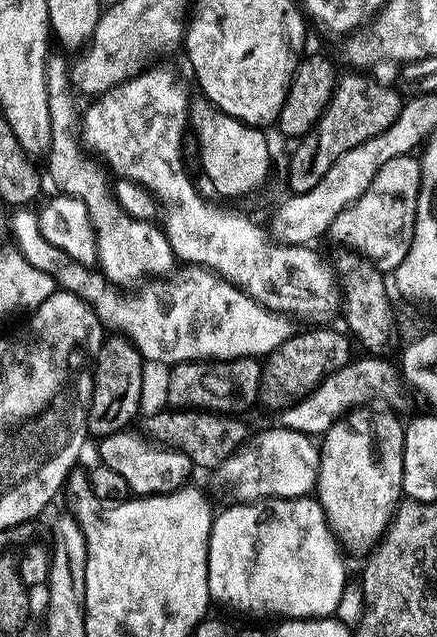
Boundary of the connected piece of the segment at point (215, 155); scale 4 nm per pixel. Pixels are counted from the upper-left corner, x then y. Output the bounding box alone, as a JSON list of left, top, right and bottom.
[189,98,271,196]

